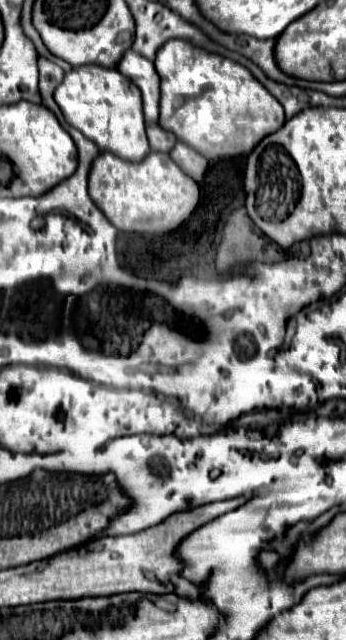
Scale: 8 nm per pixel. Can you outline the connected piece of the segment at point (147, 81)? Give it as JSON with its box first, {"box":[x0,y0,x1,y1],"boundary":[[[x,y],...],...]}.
{"box":[118,49,160,123],"boundary":[[[128,49],[122,61],[118,63],[118,71],[122,71],[122,75],[126,75],[142,91],[146,123],[158,123],[160,77],[154,69],[154,63]]]}

